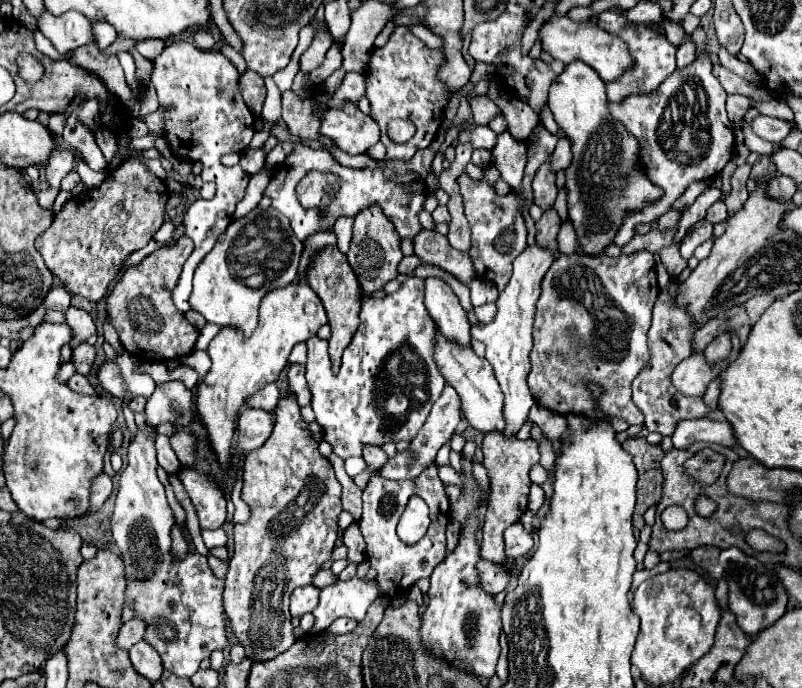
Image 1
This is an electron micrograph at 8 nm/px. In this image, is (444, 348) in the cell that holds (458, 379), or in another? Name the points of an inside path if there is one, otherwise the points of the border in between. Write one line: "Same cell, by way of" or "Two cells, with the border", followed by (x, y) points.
Same cell, by way of (453, 364)

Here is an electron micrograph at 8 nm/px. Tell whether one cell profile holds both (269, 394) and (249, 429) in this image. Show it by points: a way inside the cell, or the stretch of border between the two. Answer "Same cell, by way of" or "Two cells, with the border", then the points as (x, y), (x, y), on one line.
Two cells, with the border (244, 407), (261, 408), (262, 410), (266, 410), (266, 412), (271, 412), (274, 414)

